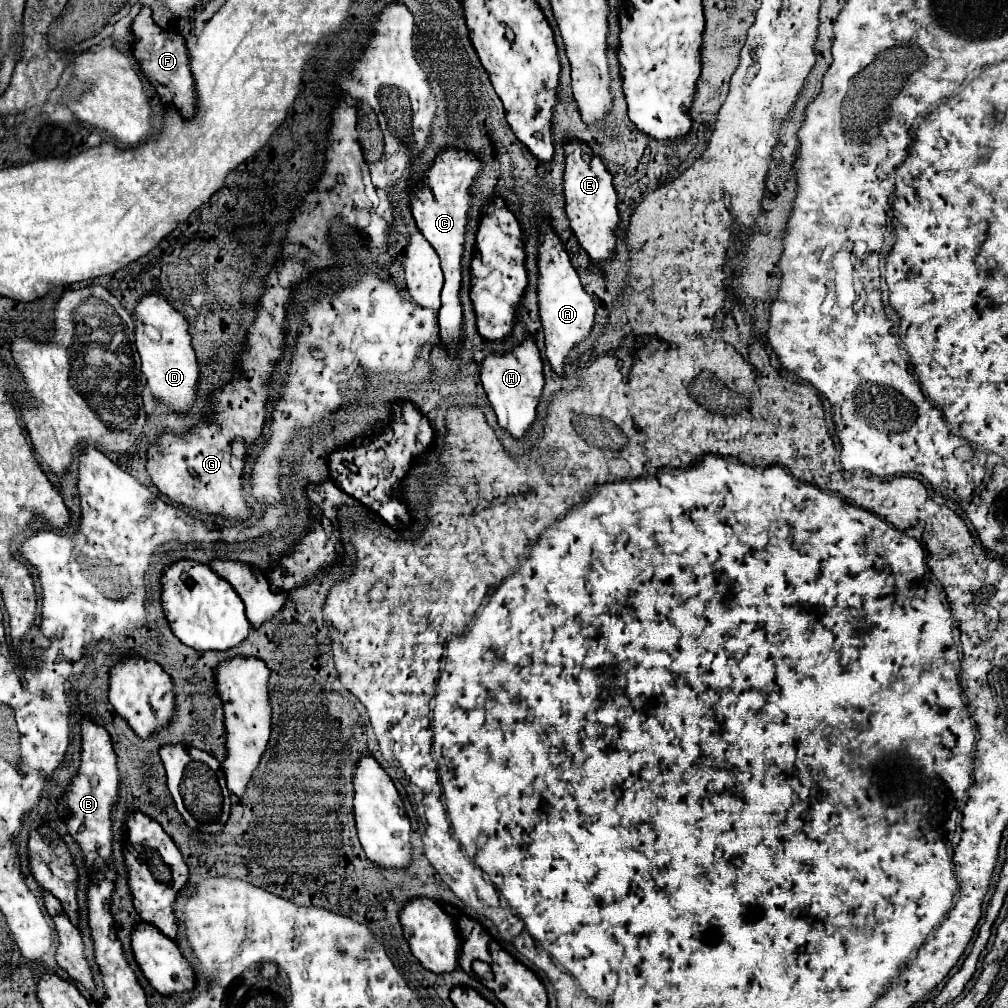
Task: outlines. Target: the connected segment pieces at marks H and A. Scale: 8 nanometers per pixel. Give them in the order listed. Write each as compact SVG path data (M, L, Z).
M532 338L524 340L524 344L520 344L510 354L504 354L504 356L490 354L488 358L484 358L482 374L480 374L482 386L484 386L488 400L498 416L500 428L504 428L512 438L524 438L536 420L540 396L544 390L542 366L544 364L542 364L540 352Z
M542 222L542 238L540 238L540 254L538 254L538 302L540 302L540 320L546 336L546 352L552 364L552 370L558 376L564 376L564 364L570 352L590 336L596 322L596 304L586 294L576 270L570 264L568 252L562 242L556 238L548 222Z

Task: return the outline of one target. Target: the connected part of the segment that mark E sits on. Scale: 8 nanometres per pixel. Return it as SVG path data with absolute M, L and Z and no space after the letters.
M578 140L566 144L566 172L564 172L564 196L566 196L566 214L570 226L588 252L594 266L612 262L616 252L616 230L620 224L618 214L618 196L612 184L612 174L604 168L598 156L592 154L590 146Z

